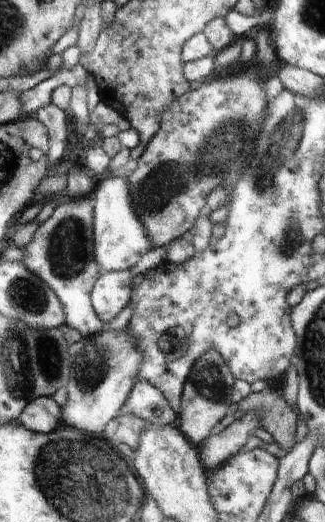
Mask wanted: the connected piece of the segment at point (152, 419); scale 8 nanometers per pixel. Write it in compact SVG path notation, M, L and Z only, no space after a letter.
M146 380L135 382L127 407L123 407L124 412L128 410L154 425L175 425L178 422L178 415L166 397Z

